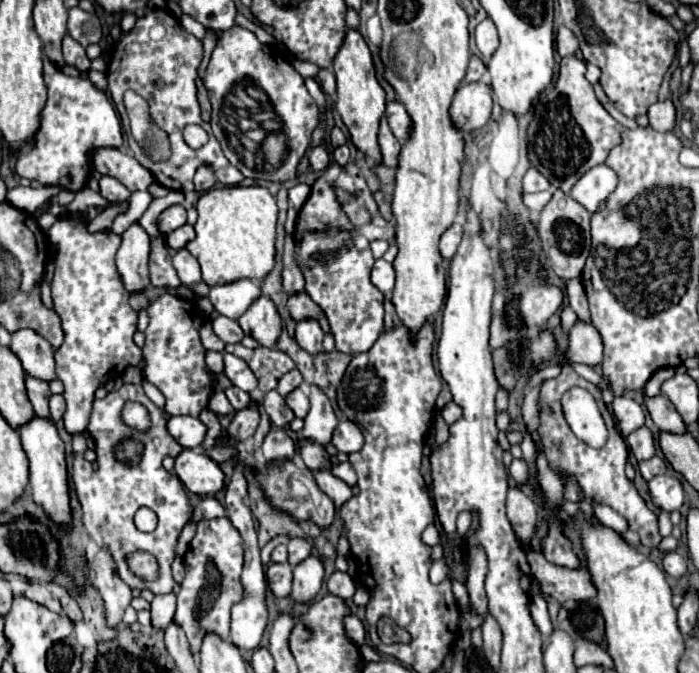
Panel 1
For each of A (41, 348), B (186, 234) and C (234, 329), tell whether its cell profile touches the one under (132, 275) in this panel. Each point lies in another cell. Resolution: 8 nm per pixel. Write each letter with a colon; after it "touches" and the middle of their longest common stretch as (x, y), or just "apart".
A: apart
B: apart
C: apart

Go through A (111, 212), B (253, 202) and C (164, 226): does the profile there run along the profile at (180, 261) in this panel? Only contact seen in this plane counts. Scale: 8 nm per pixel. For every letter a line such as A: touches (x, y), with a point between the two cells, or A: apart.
A: apart
B: touches (197, 261)
C: apart

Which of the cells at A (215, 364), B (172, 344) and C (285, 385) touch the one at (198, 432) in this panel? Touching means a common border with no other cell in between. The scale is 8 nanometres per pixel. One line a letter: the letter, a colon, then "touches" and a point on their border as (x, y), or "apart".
A: apart
B: touches (184, 414)
C: apart

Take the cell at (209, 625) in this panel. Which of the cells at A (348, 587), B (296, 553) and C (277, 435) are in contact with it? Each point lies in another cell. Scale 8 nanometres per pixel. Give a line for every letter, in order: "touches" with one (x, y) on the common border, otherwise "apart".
A: apart
B: apart
C: apart

